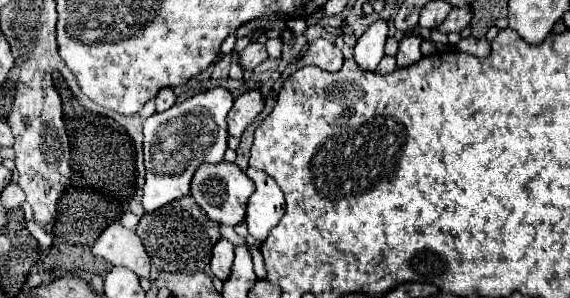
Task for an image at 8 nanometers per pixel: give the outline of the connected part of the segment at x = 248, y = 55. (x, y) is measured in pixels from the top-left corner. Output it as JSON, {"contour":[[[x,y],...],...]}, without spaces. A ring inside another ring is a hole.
{"contour":[[[251,43],[247,45],[241,53],[239,53],[239,65],[243,69],[255,69],[259,63],[263,63],[267,59],[267,51],[263,43]]]}

